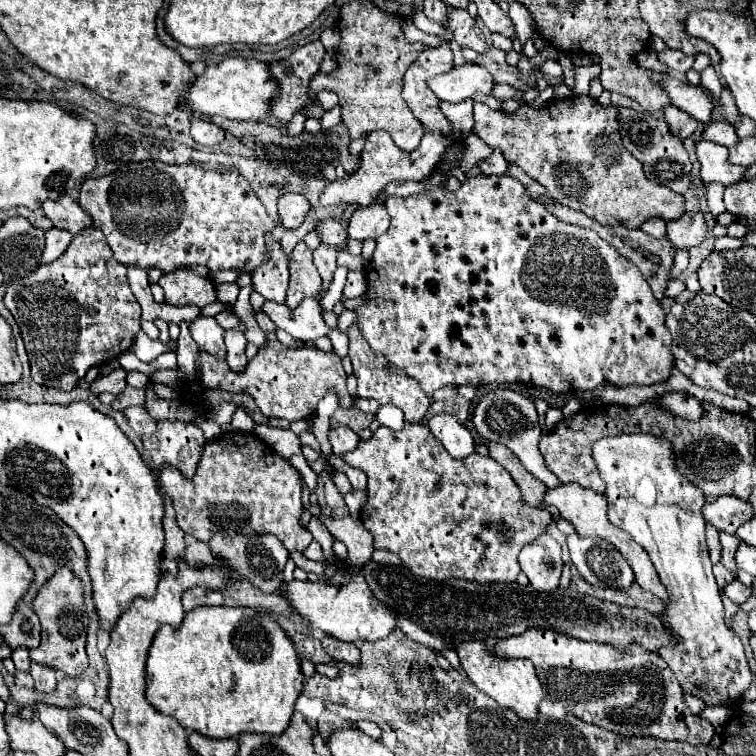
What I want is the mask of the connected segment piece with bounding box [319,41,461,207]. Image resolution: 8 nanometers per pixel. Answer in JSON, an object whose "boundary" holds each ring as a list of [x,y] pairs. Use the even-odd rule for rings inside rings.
{"boundary":[[[447,41],[441,47],[425,47],[419,53],[417,61],[411,63],[411,67],[407,69],[405,79],[403,79],[405,81],[403,99],[407,101],[409,109],[413,111],[413,115],[419,119],[419,123],[425,129],[425,135],[423,135],[419,147],[411,153],[399,151],[393,143],[389,143],[385,131],[369,133],[367,139],[365,139],[365,147],[363,147],[363,153],[361,153],[361,165],[359,165],[357,173],[353,173],[345,181],[337,179],[333,183],[327,183],[327,187],[319,195],[319,205],[331,207],[331,205],[339,205],[339,203],[343,203],[343,205],[359,203],[361,207],[367,207],[379,195],[379,191],[385,189],[391,181],[423,181],[425,177],[429,177],[435,171],[435,167],[443,161],[445,151],[451,149],[453,145],[459,145],[461,141],[453,133],[451,121],[441,113],[439,97],[427,87],[427,79],[431,75],[449,73],[451,69],[453,69],[453,53],[451,53]]]}

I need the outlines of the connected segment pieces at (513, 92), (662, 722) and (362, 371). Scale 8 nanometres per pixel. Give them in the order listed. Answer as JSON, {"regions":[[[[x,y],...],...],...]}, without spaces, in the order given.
{"regions":[[[[495,87],[495,97],[497,97],[499,101],[505,101],[505,99],[521,101],[521,99],[523,99],[523,91],[517,89],[517,87]]],[[[529,629],[523,635],[513,635],[507,639],[499,639],[495,645],[497,657],[527,657],[533,661],[539,681],[545,689],[545,693],[561,701],[565,709],[579,719],[587,723],[595,723],[607,731],[619,733],[619,735],[651,735],[665,741],[685,741],[691,745],[709,745],[713,737],[713,725],[693,715],[685,701],[683,701],[683,689],[679,681],[675,679],[675,673],[669,669],[669,665],[653,651],[647,651],[645,647],[639,647],[637,643],[617,649],[609,643],[597,643],[597,641],[581,641],[565,633],[557,633],[553,629]]],[[[351,325],[347,329],[347,337],[349,337],[349,359],[353,363],[353,375],[359,381],[357,387],[357,395],[361,399],[375,399],[381,405],[395,405],[405,413],[405,421],[407,423],[421,423],[429,411],[431,399],[423,393],[423,389],[419,387],[419,383],[415,379],[411,379],[409,375],[403,375],[399,369],[395,369],[383,355],[377,355],[369,343],[365,341],[365,337],[361,335],[357,325]]]]}

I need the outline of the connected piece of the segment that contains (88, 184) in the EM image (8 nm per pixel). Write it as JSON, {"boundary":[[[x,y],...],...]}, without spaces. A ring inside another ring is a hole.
{"boundary":[[[143,161],[139,165],[133,165],[133,169],[129,169],[129,171],[121,171],[119,169],[119,171],[111,173],[111,175],[99,177],[99,179],[85,179],[83,185],[81,185],[79,205],[87,213],[91,213],[91,217],[95,219],[93,225],[105,233],[105,239],[111,245],[111,249],[115,253],[115,259],[119,263],[123,263],[123,265],[137,265],[137,267],[143,267],[143,269],[159,267],[165,273],[175,271],[175,269],[179,269],[183,265],[193,265],[193,263],[205,265],[209,271],[219,271],[219,269],[245,269],[245,271],[253,271],[255,267],[259,267],[265,261],[265,233],[275,229],[273,219],[267,215],[265,207],[255,197],[255,193],[251,191],[249,183],[237,171],[219,173],[219,171],[205,171],[205,169],[195,167],[195,165],[179,167],[179,165],[167,165],[167,163],[161,163],[161,161]]]}

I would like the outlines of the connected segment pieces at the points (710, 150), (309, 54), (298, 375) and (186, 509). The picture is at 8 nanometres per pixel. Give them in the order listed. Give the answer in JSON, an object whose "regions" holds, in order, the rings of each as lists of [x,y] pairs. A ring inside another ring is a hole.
{"regions":[[[[701,141],[697,145],[697,159],[701,163],[701,179],[705,183],[723,183],[723,185],[733,185],[745,177],[745,167],[731,165],[727,161],[727,147],[711,143],[711,141]]],[[[313,41],[309,45],[299,47],[291,57],[287,57],[287,59],[283,59],[277,65],[271,67],[271,73],[275,75],[275,79],[281,85],[281,95],[279,95],[279,99],[275,99],[275,107],[273,107],[271,115],[275,115],[283,123],[289,123],[289,119],[293,117],[293,113],[299,111],[299,109],[303,109],[303,107],[307,107],[307,115],[309,117],[321,117],[323,115],[323,107],[319,103],[311,103],[311,99],[307,97],[309,81],[319,71],[323,55],[325,55],[325,49],[323,49],[321,41]]],[[[275,331],[267,333],[267,343],[259,347],[257,355],[247,363],[247,371],[233,373],[225,361],[211,359],[201,351],[199,355],[201,367],[201,383],[215,389],[231,389],[233,393],[247,393],[255,399],[257,407],[265,417],[281,417],[287,421],[307,419],[315,413],[317,403],[323,399],[325,391],[335,387],[341,399],[341,407],[351,407],[353,399],[345,387],[345,371],[341,365],[341,357],[335,353],[325,353],[315,345],[305,345],[303,349],[287,349],[279,343]]],[[[225,433],[219,439],[211,439],[205,443],[197,471],[191,479],[183,477],[177,467],[161,467],[159,471],[159,483],[165,491],[165,495],[171,499],[175,513],[177,513],[177,525],[193,535],[199,541],[211,541],[215,533],[225,531],[227,535],[233,533],[249,533],[249,535],[275,535],[287,551],[305,551],[309,543],[313,541],[307,527],[301,525],[301,475],[291,465],[289,459],[277,455],[267,443],[257,439],[251,433]]]]}

